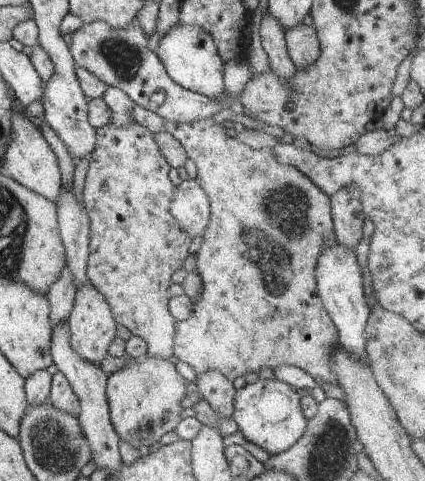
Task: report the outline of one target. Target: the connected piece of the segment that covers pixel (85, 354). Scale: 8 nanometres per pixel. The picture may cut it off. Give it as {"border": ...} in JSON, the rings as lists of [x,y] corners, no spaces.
{"border":[[[90,282],[77,290],[73,310],[67,324],[69,326],[71,350],[74,350],[76,355],[92,365],[102,365],[103,360],[109,354],[110,344],[117,338],[117,323],[114,321],[106,300]]]}

